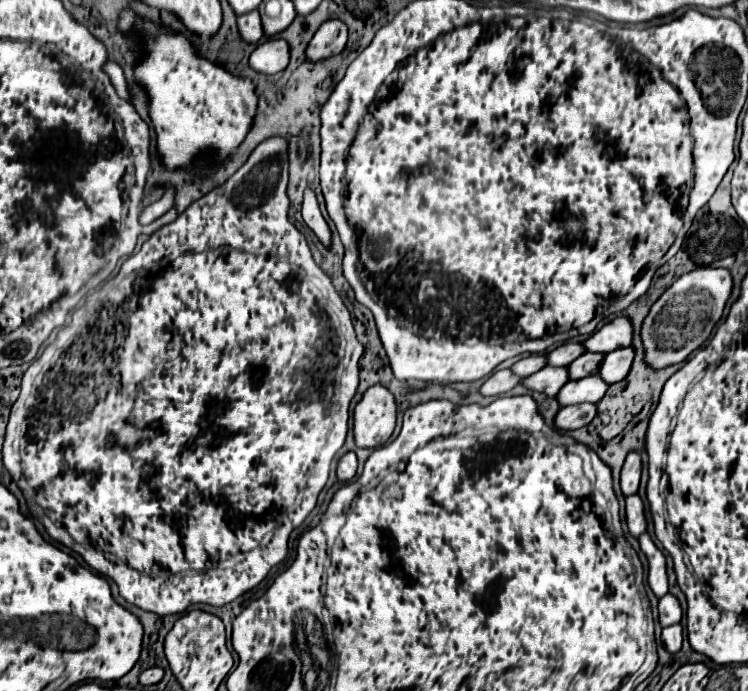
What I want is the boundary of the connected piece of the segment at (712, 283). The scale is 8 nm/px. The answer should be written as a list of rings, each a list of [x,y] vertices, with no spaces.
[[[700,268],[680,276],[652,306],[642,326],[646,362],[652,368],[666,368],[684,362],[700,348],[720,322],[724,306],[732,294],[732,274],[724,268]]]

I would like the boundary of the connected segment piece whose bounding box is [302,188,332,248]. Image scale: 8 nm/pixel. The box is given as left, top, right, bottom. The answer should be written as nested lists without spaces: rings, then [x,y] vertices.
[[[308,188],[308,192],[304,192],[304,204],[302,204],[302,218],[306,222],[306,226],[318,236],[318,240],[330,248],[332,246],[332,232],[330,232],[330,226],[326,224],[322,212],[320,212],[320,206],[318,206],[318,200],[316,200],[316,192]]]

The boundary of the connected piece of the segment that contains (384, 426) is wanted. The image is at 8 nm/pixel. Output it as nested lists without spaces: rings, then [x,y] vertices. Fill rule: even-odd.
[[[368,388],[354,408],[354,438],[358,448],[380,448],[396,426],[396,402],[388,388]]]

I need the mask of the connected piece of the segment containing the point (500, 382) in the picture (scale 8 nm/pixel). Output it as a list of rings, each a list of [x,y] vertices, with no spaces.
[[[498,370],[490,378],[486,378],[480,392],[484,396],[498,396],[498,394],[510,392],[516,384],[520,384],[520,378],[512,370]]]

